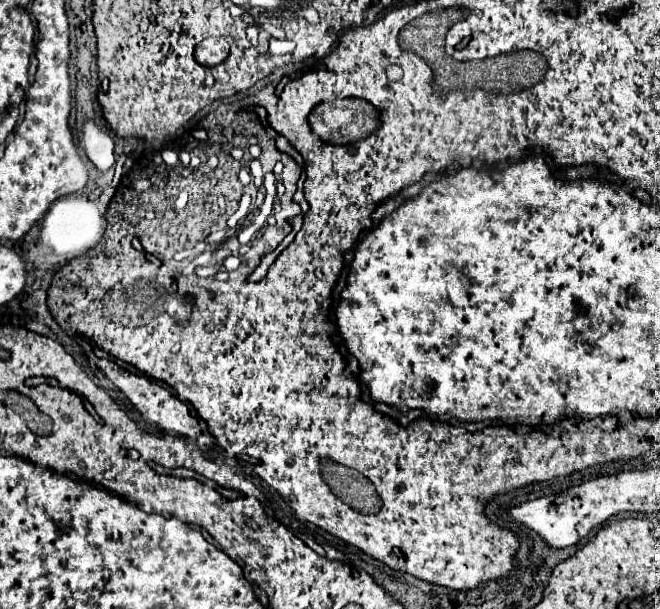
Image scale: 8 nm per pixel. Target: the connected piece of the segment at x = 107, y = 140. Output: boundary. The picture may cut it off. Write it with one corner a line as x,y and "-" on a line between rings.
85,121
83,127
83,147
89,161
97,167
99,173
105,173
113,167
113,139
101,131
93,121

